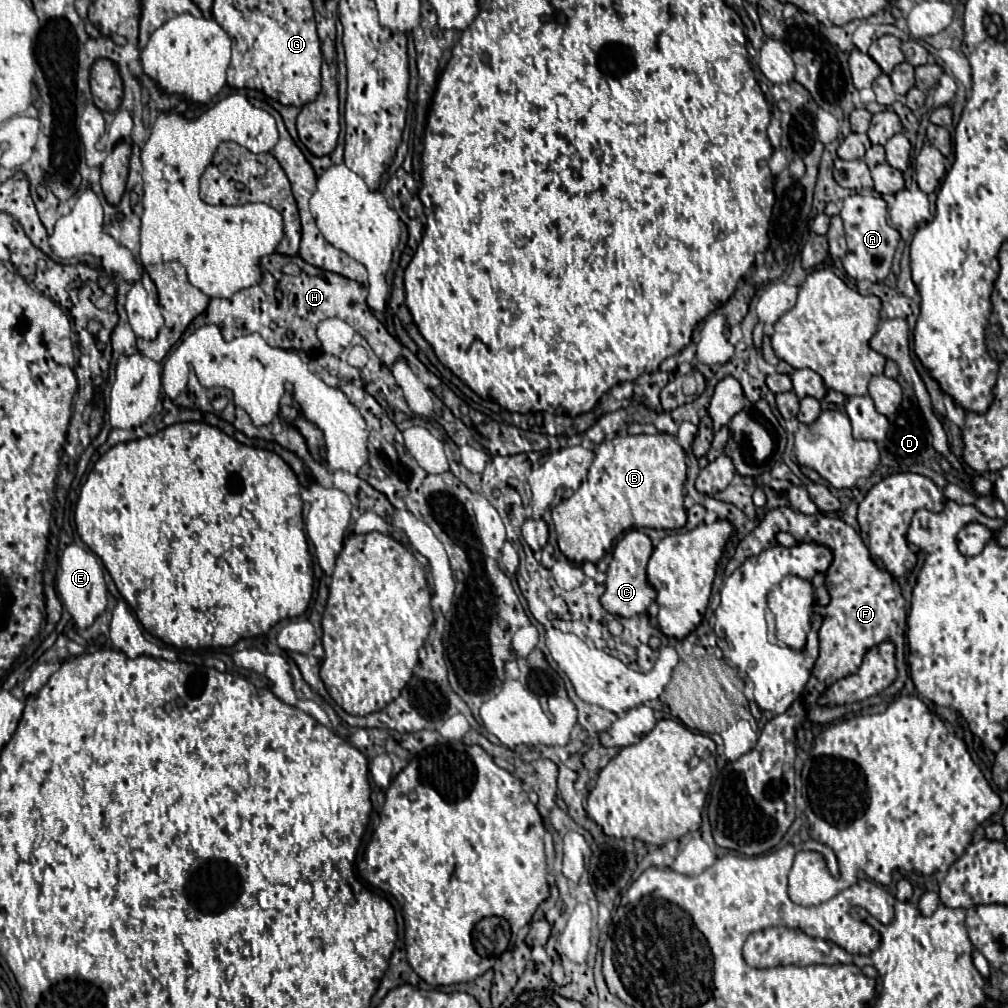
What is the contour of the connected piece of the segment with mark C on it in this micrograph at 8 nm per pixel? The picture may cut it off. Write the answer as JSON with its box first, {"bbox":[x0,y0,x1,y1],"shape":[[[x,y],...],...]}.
{"bbox":[600,530,656,618],"shape":[[[640,530],[626,532],[622,536],[622,540],[616,544],[612,562],[610,562],[608,570],[606,570],[606,584],[604,584],[606,592],[600,598],[602,606],[610,614],[632,618],[636,614],[644,614],[646,608],[656,600],[656,590],[646,580],[646,564],[648,564],[650,554],[652,554],[652,542]]]}

